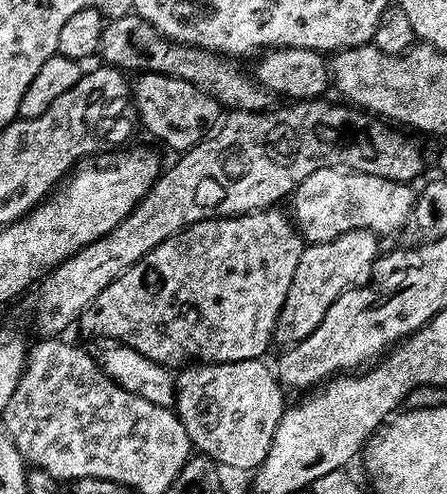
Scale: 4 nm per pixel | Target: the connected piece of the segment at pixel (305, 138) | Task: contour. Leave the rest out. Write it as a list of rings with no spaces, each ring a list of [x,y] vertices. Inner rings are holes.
[[[316,98],[283,102],[268,108],[266,112],[228,111],[218,127],[200,144],[186,149],[180,155],[183,157],[172,168],[164,167],[160,171],[159,177],[153,182],[142,202],[113,231],[102,236],[97,242],[85,246],[80,252],[74,252],[70,258],[61,261],[38,281],[39,293],[35,296],[35,304],[27,299],[22,301],[25,315],[31,316],[35,312],[35,328],[40,332],[38,335],[43,338],[62,337],[63,331],[78,321],[85,306],[89,306],[89,302],[93,302],[93,298],[97,298],[97,294],[101,294],[101,290],[105,290],[109,282],[121,278],[121,274],[125,274],[129,266],[145,258],[149,250],[161,246],[161,242],[165,242],[182,228],[188,228],[189,225],[202,220],[244,216],[246,212],[274,208],[280,202],[286,201],[295,188],[305,182],[309,174],[313,174],[313,170],[345,168],[352,172],[373,174],[377,178],[389,178],[402,184],[415,182],[423,172],[423,152],[419,149],[418,142],[410,140],[406,131],[392,126],[386,119],[358,107],[343,104],[330,104],[327,98]]]

